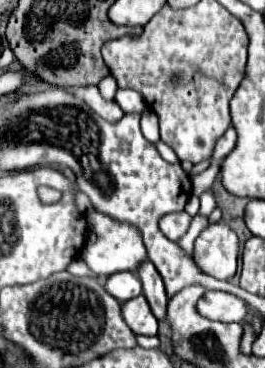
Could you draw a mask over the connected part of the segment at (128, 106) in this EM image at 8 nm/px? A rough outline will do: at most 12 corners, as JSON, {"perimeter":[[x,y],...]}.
{"perimeter":[[117,90],[115,102],[123,112],[141,114],[145,100],[135,90]]}

